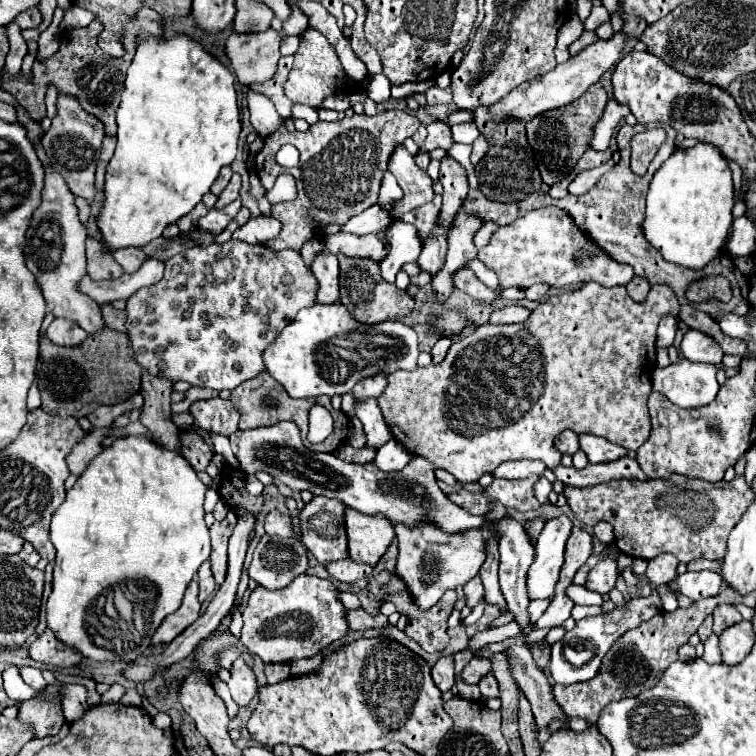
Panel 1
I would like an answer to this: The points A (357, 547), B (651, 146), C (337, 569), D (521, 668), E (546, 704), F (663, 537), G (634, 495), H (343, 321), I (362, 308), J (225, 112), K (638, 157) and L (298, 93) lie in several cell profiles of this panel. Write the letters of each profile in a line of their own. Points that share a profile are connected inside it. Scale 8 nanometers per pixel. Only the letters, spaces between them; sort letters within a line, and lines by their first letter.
A
B K
C
D E
F G
H
I
J
L

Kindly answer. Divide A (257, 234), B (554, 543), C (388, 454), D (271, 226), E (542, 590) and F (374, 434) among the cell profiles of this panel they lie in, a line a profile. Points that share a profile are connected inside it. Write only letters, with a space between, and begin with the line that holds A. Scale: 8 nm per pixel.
A D
B E
C
F

